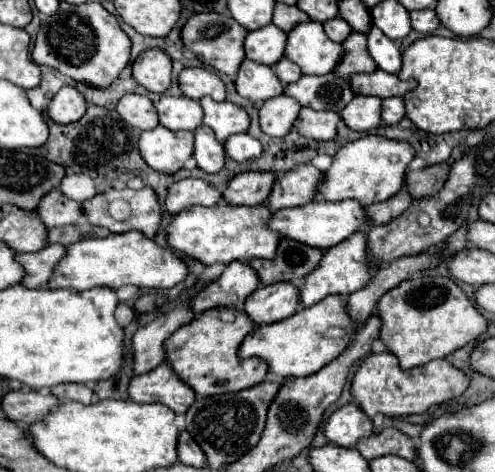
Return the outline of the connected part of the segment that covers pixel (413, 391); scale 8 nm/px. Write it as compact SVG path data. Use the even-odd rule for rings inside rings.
M382 352L382 354L368 354L362 360L352 380L352 396L360 402L360 408L370 418L374 418L378 412L386 416L410 416L410 414L422 414L430 406L460 396L468 386L470 376L446 360L436 360L412 370L402 370L398 358L392 352Z

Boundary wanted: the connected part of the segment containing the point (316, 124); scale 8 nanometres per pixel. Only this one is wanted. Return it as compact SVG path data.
M302 108L294 126L296 130L312 140L332 140L336 136L336 124L340 116L336 112L316 112L312 108Z

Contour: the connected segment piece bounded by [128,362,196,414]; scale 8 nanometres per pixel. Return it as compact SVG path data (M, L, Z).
M162 362L148 374L138 374L130 380L128 394L134 402L160 402L176 414L184 414L192 406L196 394L186 384L176 380L176 372L168 362Z

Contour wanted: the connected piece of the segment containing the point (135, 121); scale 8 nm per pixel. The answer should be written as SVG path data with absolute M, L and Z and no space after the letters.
M124 94L116 106L116 112L124 118L124 122L140 130L152 130L158 124L156 106L142 94Z

